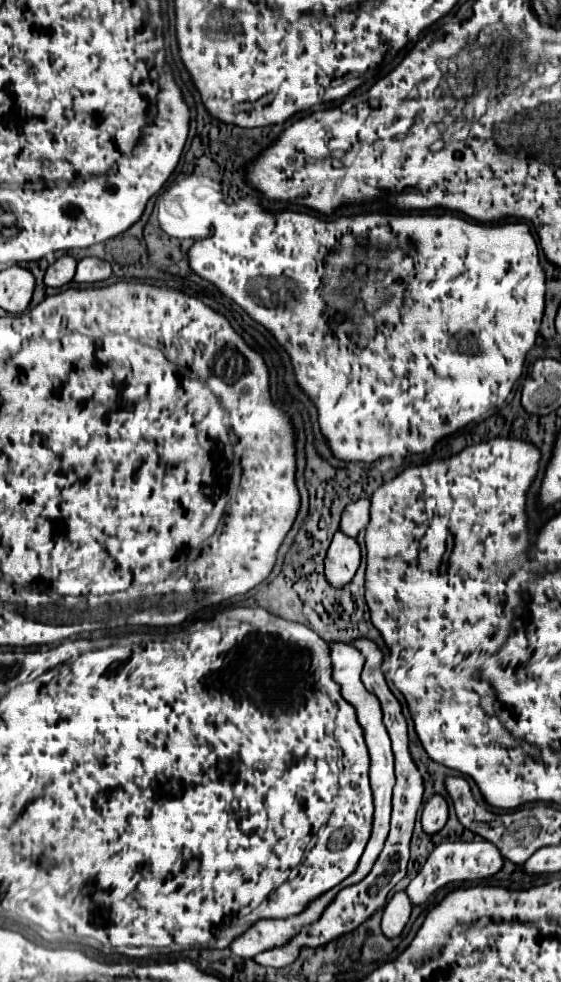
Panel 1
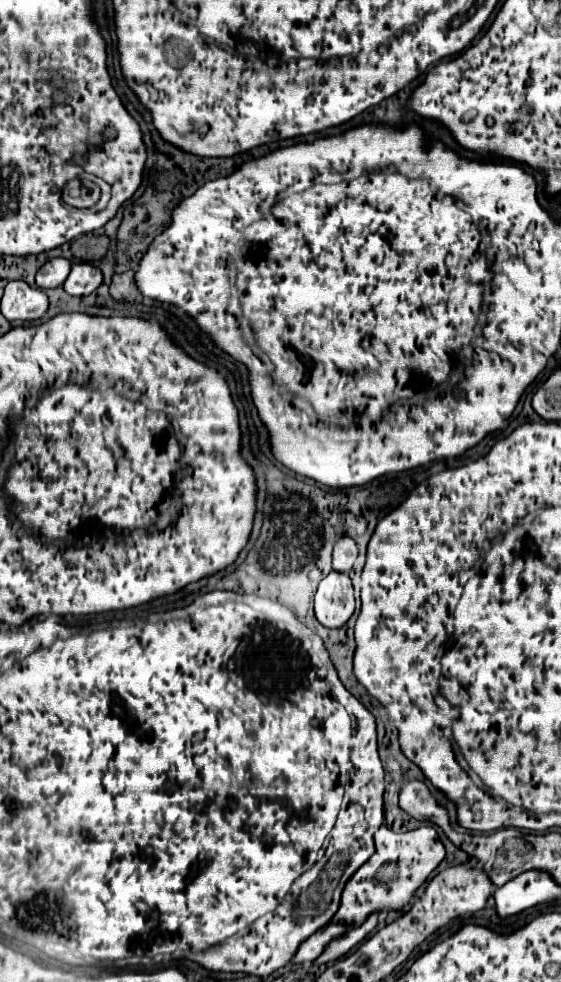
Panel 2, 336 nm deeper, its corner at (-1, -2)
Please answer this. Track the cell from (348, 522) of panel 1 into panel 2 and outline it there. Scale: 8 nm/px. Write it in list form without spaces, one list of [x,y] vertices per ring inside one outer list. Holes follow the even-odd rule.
[[[342,536],[336,542],[336,546],[334,546],[334,556],[332,556],[334,558],[334,564],[332,564],[332,568],[336,572],[344,572],[346,574],[346,572],[350,572],[356,556],[358,556],[356,542],[350,536]]]

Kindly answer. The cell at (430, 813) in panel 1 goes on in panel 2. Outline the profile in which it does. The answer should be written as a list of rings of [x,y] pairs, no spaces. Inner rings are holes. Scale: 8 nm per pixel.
[[[384,822],[374,834],[374,842],[376,842],[374,856],[368,862],[364,862],[356,870],[356,874],[348,880],[338,912],[324,928],[316,930],[308,940],[300,944],[300,948],[290,960],[292,964],[314,962],[320,956],[320,950],[324,950],[324,946],[328,944],[328,940],[342,936],[348,928],[362,924],[370,912],[374,910],[382,912],[386,908],[400,910],[406,904],[410,904],[416,888],[444,860],[444,844],[440,842],[438,832],[432,826],[422,826],[410,832],[392,832]]]

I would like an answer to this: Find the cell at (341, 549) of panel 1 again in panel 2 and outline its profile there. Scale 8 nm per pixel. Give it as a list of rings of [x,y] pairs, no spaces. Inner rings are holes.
[[[330,572],[318,586],[316,618],[326,628],[340,628],[354,612],[354,588],[348,574]]]

